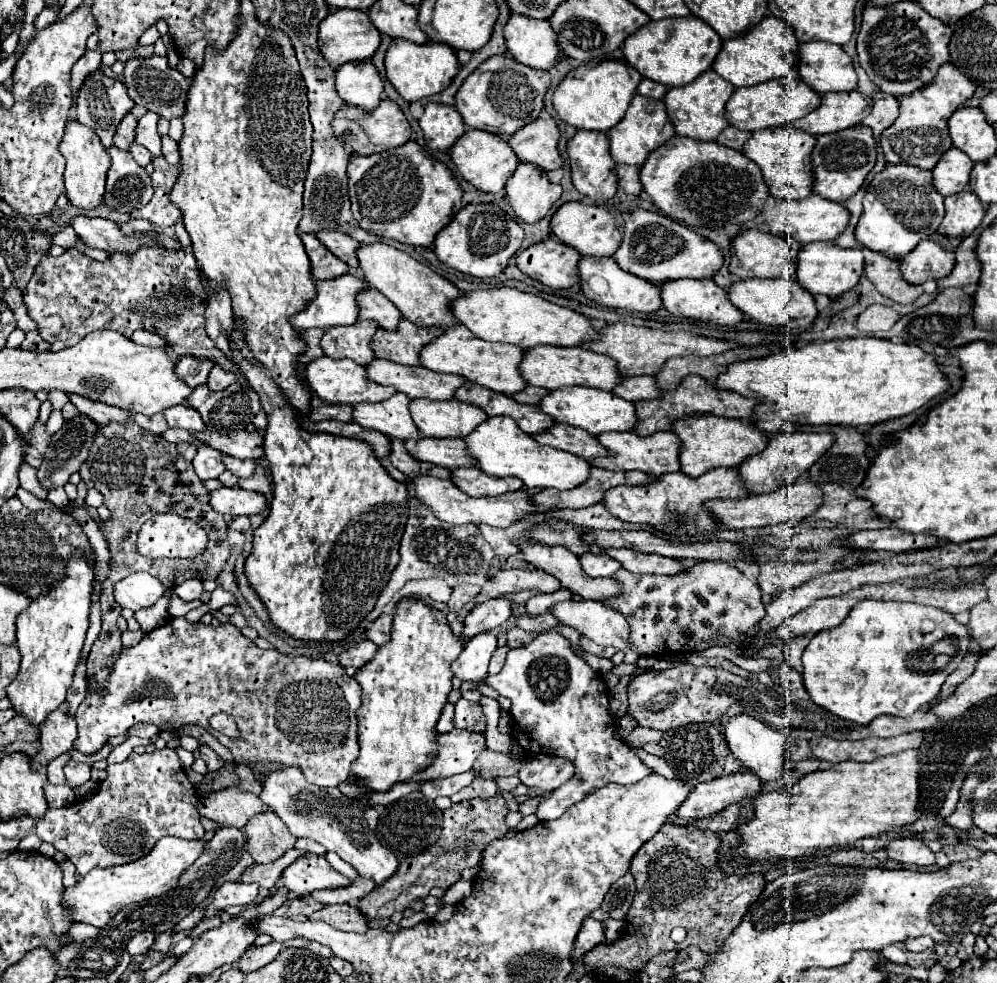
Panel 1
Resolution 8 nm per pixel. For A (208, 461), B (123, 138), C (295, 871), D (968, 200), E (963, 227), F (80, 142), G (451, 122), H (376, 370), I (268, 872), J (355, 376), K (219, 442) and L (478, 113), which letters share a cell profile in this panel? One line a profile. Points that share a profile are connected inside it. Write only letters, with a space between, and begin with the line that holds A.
A
B
C
D E
F
G
H
I
J
K
L

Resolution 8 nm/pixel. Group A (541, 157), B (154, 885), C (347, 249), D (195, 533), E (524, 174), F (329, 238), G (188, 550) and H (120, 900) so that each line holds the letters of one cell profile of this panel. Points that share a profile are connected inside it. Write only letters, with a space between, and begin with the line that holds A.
A
B H
C F
D G
E

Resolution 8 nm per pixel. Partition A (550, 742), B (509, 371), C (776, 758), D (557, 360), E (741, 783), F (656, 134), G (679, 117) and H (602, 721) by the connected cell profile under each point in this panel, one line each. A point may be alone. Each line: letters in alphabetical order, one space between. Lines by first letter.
A H
B
C
D
E
F
G

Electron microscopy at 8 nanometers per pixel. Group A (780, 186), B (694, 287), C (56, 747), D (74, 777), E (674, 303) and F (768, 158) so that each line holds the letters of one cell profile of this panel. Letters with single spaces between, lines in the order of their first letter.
A F
B E
C
D

